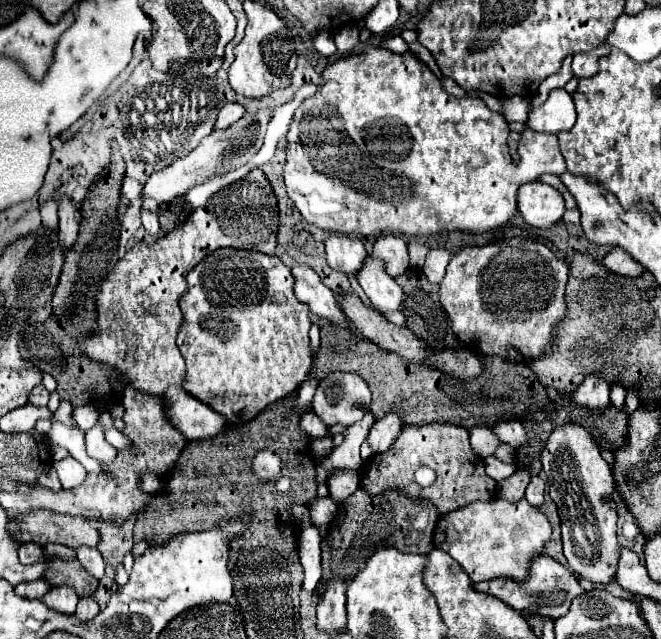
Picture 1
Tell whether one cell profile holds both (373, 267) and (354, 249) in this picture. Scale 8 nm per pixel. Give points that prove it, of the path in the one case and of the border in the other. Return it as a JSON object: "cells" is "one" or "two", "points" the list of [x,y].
{"cells":"two","points":[[356,274],[362,268],[363,262],[365,261],[367,252],[369,250]]}

